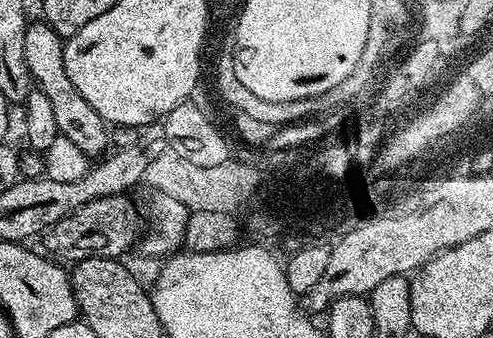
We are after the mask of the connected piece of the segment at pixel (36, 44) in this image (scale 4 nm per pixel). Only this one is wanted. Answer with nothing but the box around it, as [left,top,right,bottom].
[25,21,109,157]

